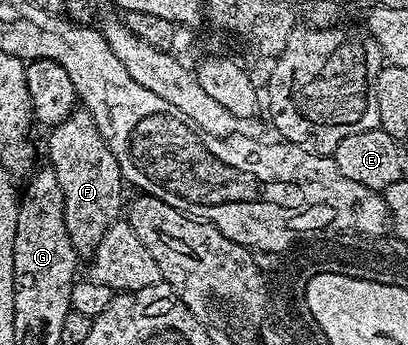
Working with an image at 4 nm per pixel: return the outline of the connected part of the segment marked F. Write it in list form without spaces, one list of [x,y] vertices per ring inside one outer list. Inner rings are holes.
[[[79,107],[60,125],[50,130],[51,138],[47,141],[47,153],[51,156],[50,164],[61,183],[61,195],[65,203],[65,231],[73,243],[76,254],[90,255],[101,243],[105,231],[120,220],[125,209],[123,172],[113,159],[113,151],[97,131],[93,115]],[[120,212],[120,213],[119,213]]]

